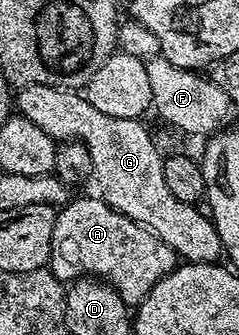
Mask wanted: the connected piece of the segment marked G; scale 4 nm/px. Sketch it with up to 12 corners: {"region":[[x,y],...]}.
{"region":[[17,88],[16,111],[83,143],[100,198],[179,260],[218,263],[220,233],[168,189],[142,119],[85,94]]}

